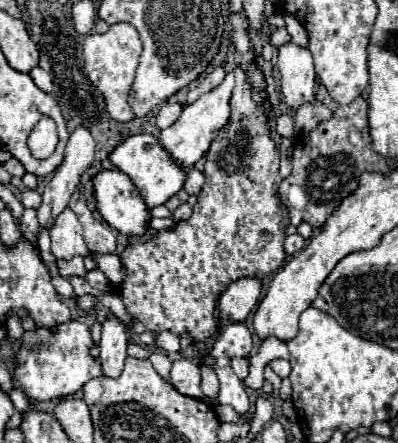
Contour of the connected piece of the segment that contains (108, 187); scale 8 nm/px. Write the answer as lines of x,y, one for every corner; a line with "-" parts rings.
100,171
94,177
94,191
96,191
94,193
96,207
112,229
118,229
122,235
130,235
130,237
146,235
148,223
150,223
150,211
142,199
140,191
134,187
134,183
130,181
128,175
124,175
122,171

